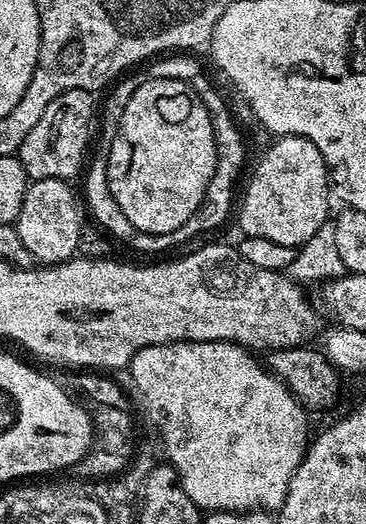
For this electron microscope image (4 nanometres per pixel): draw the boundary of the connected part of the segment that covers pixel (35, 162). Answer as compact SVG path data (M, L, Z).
M65 90L65 94L57 94L57 98L53 98L53 102L45 106L45 114L41 114L37 126L29 130L17 153L21 166L25 166L32 181L71 182L74 181L75 175L78 177L84 171L85 161L89 156L89 145L93 140L93 125L97 120L95 98L85 90Z

